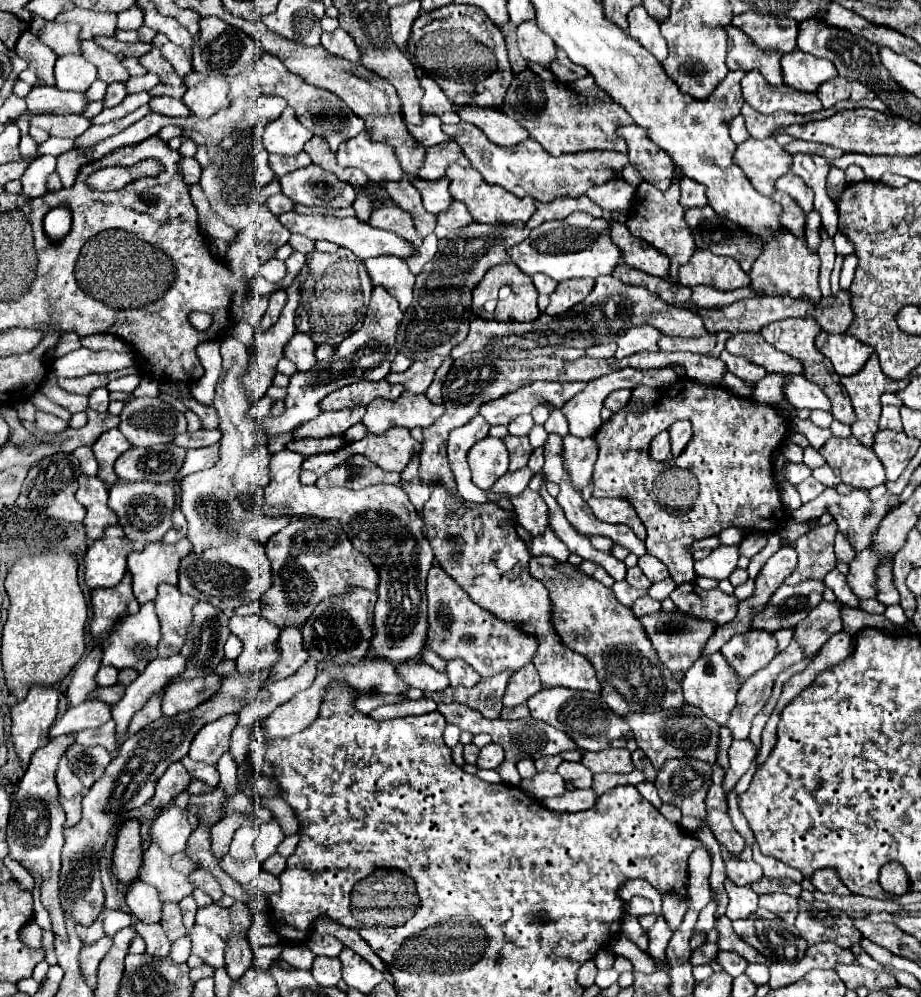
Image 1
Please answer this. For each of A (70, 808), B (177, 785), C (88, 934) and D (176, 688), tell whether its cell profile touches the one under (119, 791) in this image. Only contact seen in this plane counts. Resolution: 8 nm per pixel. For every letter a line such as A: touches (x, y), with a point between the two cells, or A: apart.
A: touches (74, 824)
B: touches (160, 778)
C: touches (89, 925)
D: touches (198, 706)

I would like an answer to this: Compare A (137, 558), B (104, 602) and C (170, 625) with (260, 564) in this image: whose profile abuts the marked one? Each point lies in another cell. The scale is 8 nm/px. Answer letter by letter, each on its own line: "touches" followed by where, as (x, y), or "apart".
A: touches (179, 567)
B: apart
C: touches (186, 594)

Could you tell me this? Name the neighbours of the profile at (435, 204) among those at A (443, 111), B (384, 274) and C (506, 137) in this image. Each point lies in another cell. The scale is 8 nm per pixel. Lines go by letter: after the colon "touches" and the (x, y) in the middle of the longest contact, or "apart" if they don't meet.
A: apart
B: apart
C: apart

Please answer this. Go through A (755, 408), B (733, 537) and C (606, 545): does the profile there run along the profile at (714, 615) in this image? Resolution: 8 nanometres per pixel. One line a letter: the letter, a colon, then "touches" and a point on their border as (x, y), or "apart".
A: touches (686, 582)
B: apart
C: apart

